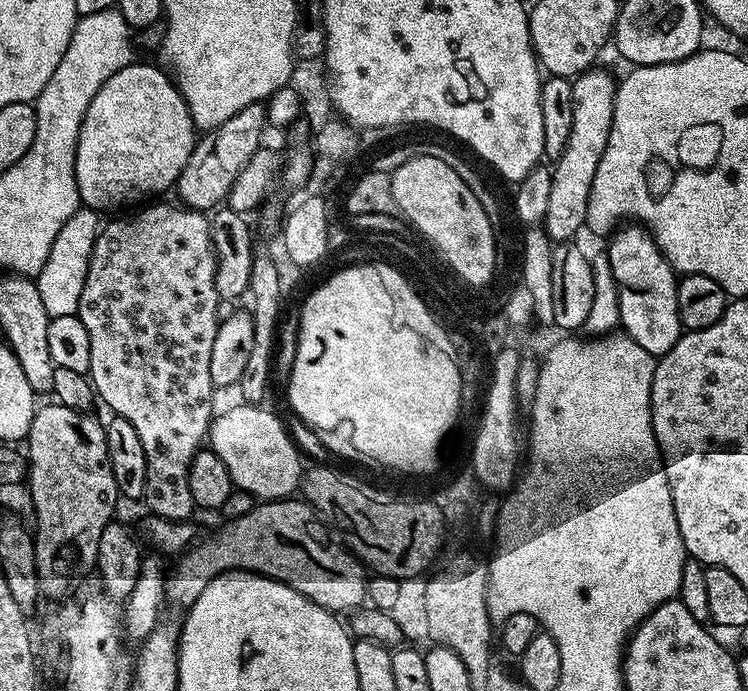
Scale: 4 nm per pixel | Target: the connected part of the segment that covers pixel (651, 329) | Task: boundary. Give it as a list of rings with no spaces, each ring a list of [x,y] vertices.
[[[620,226],[611,233],[606,244],[610,258],[610,270],[614,274],[614,282],[618,286],[618,306],[620,307],[620,323],[625,336],[629,336],[642,350],[651,356],[662,357],[677,344],[682,335],[678,318],[678,283],[677,273],[670,261],[660,253],[660,248],[653,240],[651,232],[643,226]]]

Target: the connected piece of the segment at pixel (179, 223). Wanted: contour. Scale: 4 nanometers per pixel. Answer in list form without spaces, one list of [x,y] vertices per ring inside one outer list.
[[[179,202],[155,204],[141,207],[136,210],[141,212],[133,216],[109,224],[107,221],[96,233],[78,315],[90,338],[90,366],[86,375],[95,395],[100,404],[108,404],[109,413],[126,418],[134,426],[146,453],[143,507],[148,507],[153,516],[188,522],[196,508],[188,474],[214,419],[210,349],[221,322],[218,316],[221,298],[216,289],[211,219]]]

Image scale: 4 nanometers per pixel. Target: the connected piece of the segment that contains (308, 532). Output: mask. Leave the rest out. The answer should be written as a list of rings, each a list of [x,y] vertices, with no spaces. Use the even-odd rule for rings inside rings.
[[[303,499],[257,503],[244,516],[229,520],[223,526],[225,528],[218,529],[213,536],[193,543],[173,563],[177,563],[173,568],[171,565],[164,581],[167,607],[191,608],[198,594],[223,572],[256,572],[269,576],[333,614],[351,613],[367,601],[369,577],[364,565],[334,538],[320,513]]]

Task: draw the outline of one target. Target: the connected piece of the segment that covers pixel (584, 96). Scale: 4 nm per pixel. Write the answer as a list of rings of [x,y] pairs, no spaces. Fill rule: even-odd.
[[[596,71],[581,72],[572,80],[574,123],[570,125],[570,142],[566,142],[566,150],[551,165],[550,202],[542,221],[544,231],[553,242],[571,241],[576,231],[587,225],[590,186],[594,186],[594,174],[598,174],[598,162],[602,162],[610,138],[618,84],[615,79],[612,81],[610,73]]]

